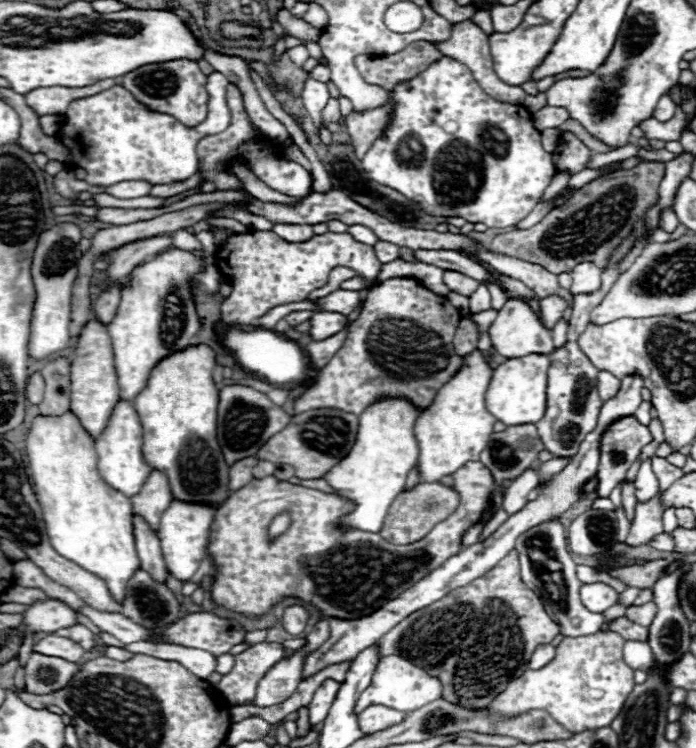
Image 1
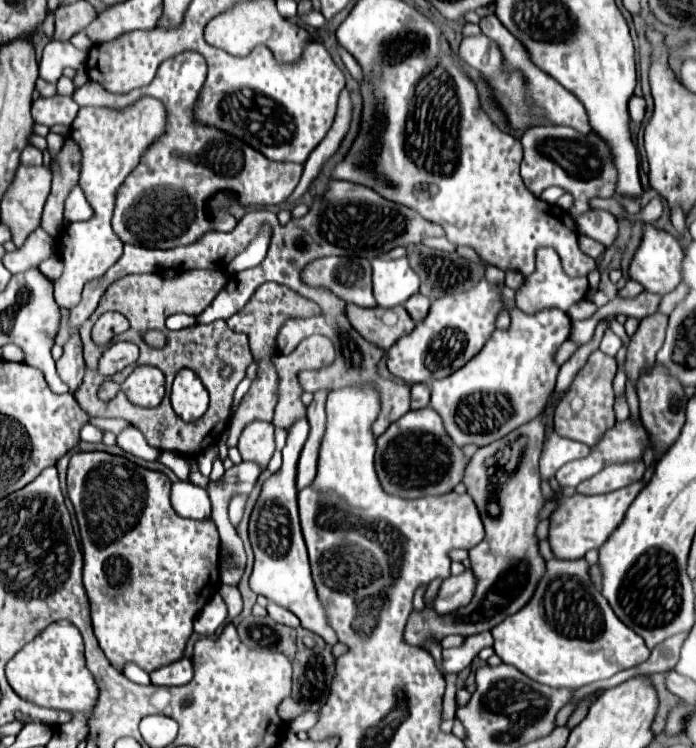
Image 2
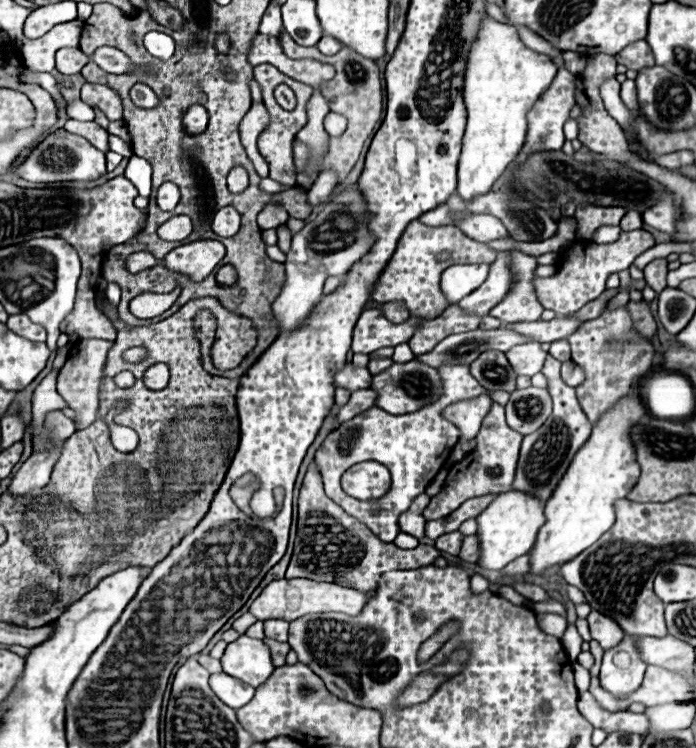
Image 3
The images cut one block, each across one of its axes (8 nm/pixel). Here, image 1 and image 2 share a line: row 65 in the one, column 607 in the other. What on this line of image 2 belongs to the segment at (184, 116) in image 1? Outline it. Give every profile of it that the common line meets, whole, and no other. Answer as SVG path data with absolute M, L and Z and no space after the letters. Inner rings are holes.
M532 126L522 134L522 148L524 158L520 174L534 196L540 196L548 186L560 186L574 196L572 214L578 216L590 208L588 200L592 196L610 198L614 194L614 166L610 164L610 152L606 152L606 144L602 144L592 132L582 136L566 126Z

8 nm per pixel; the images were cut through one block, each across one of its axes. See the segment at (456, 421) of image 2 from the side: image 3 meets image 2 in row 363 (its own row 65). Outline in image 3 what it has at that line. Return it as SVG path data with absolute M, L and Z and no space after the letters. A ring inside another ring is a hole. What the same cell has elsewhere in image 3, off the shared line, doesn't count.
M486 18L478 32L478 40L472 44L464 78L468 126L458 164L458 194L462 200L490 192L498 176L518 156L528 130L526 114L550 88L556 72L558 68L550 58L534 54L522 44L514 26Z

